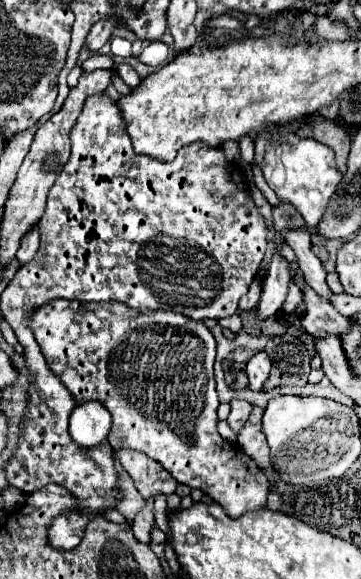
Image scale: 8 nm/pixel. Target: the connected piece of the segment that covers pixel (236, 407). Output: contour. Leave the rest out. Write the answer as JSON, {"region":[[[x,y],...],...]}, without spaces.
{"region":[[[233,400],[233,402],[231,402],[231,414],[229,414],[229,418],[227,418],[229,428],[231,428],[235,434],[239,434],[239,430],[245,426],[249,414],[251,414],[251,404],[249,404],[249,402],[245,402],[245,400]]]}

